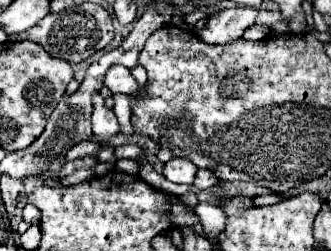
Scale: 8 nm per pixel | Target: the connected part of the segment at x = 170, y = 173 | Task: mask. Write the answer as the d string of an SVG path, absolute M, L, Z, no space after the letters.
M172 158L164 164L164 176L170 182L182 182L182 184L192 184L196 176L196 166L186 160L186 158Z

